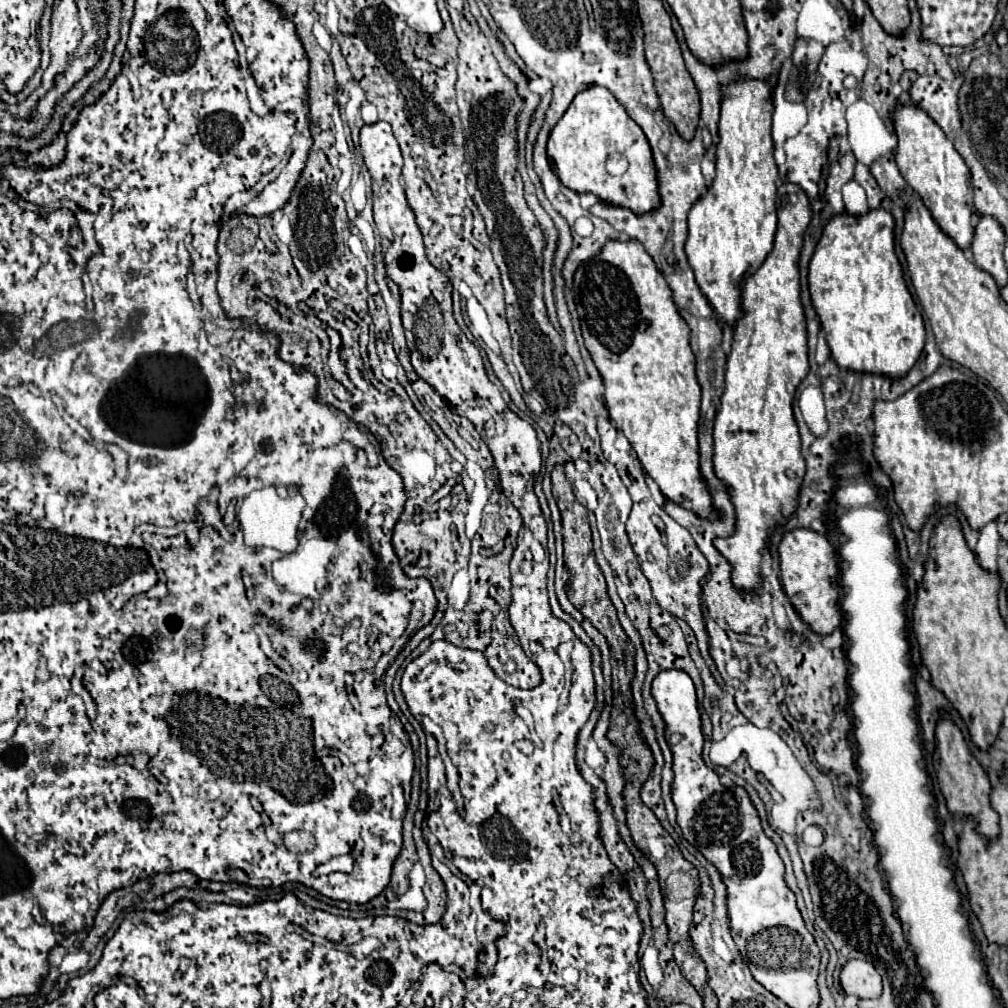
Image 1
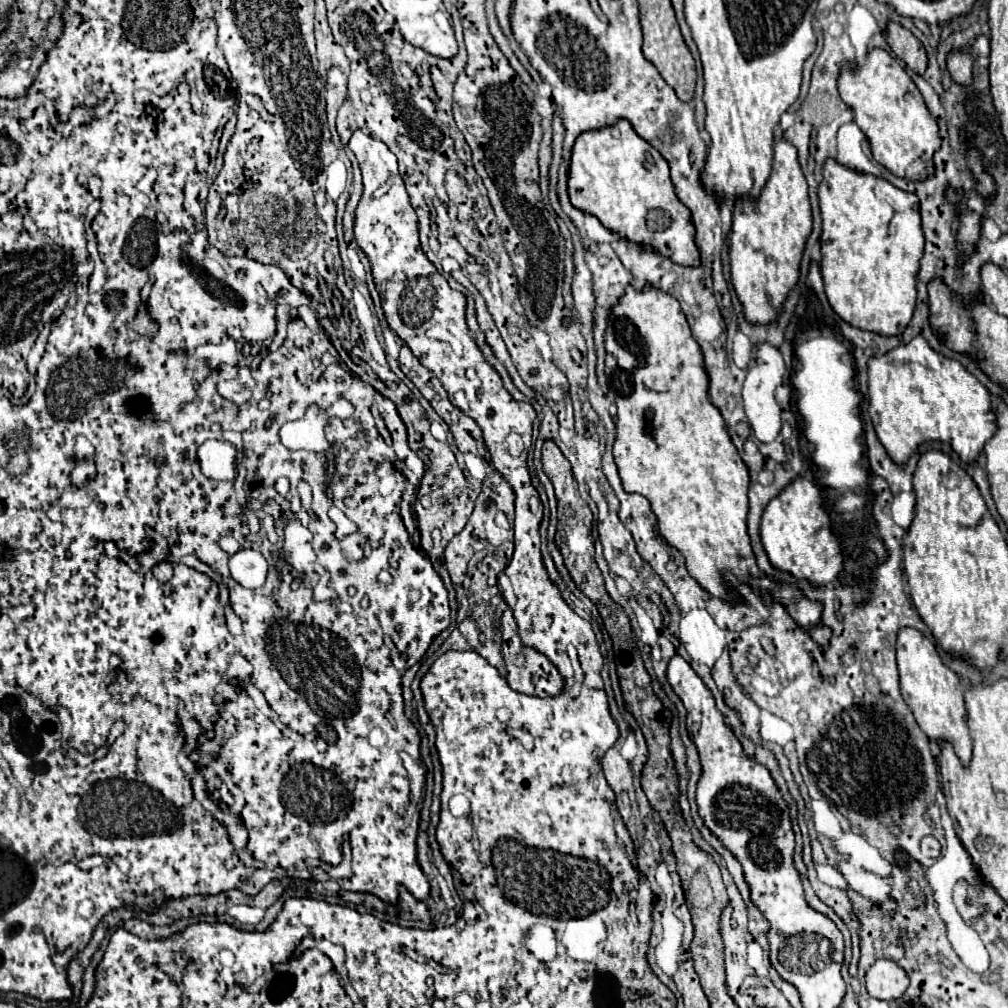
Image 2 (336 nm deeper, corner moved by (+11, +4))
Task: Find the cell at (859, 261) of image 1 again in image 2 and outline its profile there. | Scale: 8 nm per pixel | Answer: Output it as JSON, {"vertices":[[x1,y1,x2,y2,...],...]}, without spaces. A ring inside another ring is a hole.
{"vertices":[[828,159,818,187,822,211,822,277,832,309,850,325,880,335,902,335,916,307,916,273,924,255,924,233,920,225,920,203,914,193,896,189,882,177,854,171]]}

